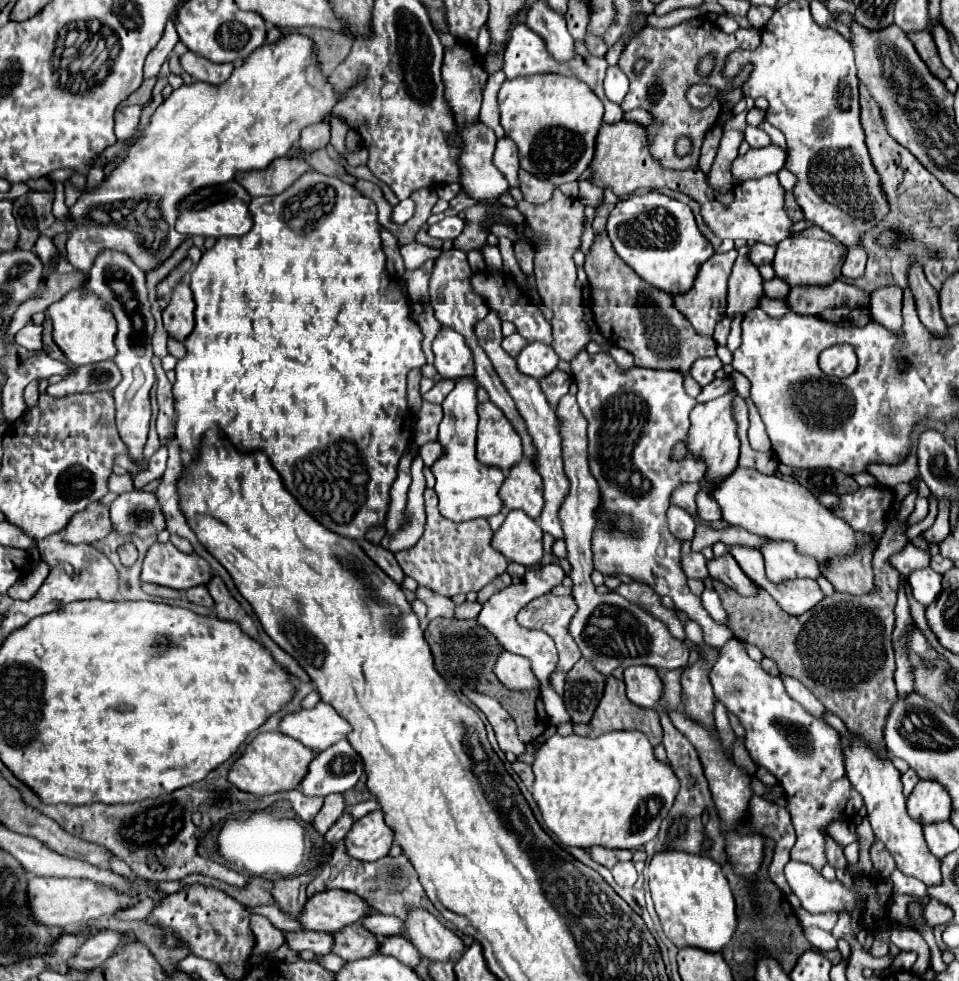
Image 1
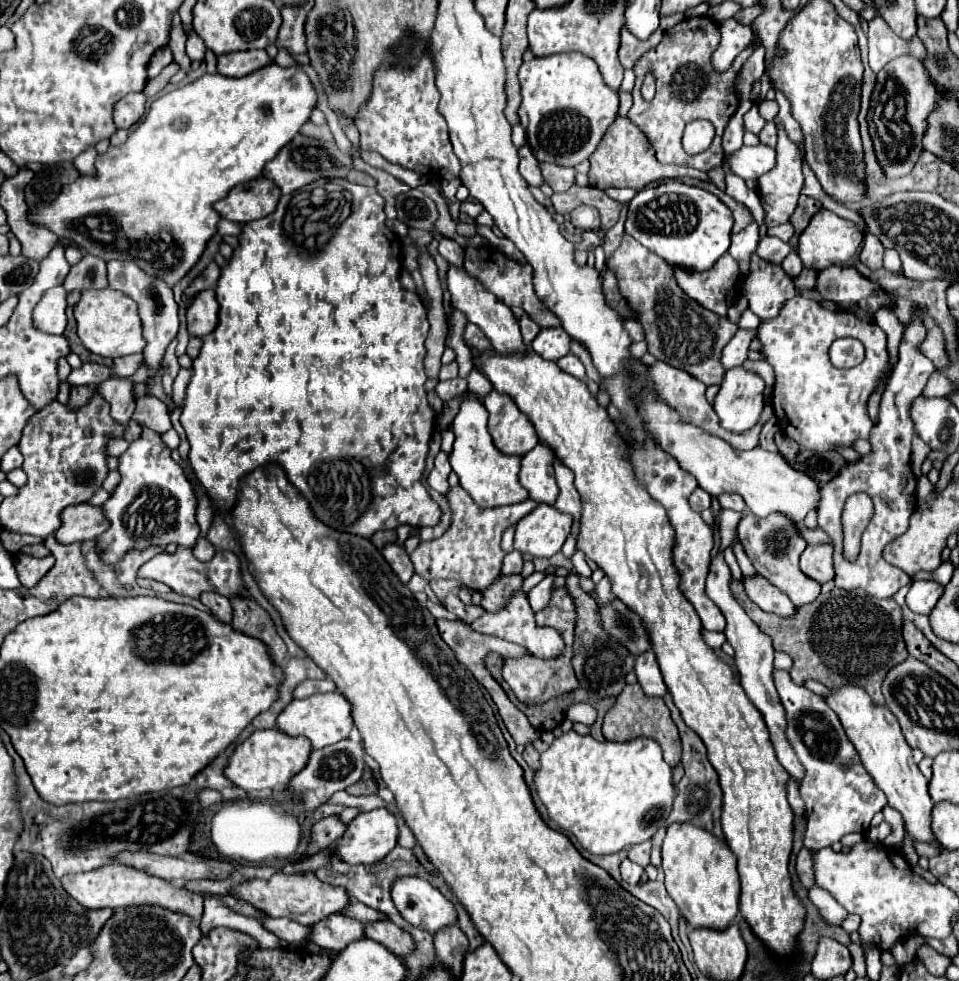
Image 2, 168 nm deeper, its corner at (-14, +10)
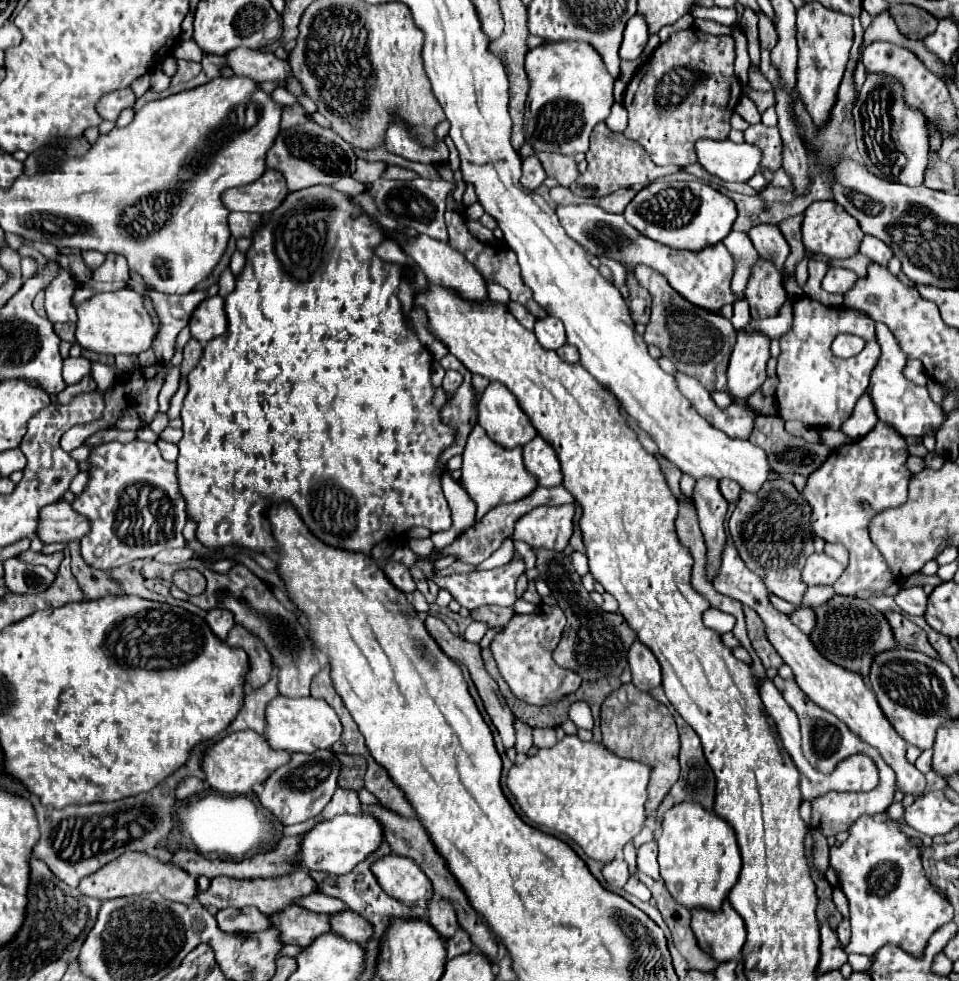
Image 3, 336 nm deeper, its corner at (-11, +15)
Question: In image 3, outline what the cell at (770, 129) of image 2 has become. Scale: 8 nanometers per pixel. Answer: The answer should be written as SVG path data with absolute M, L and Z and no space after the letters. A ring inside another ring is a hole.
M763 123L751 125L745 131L745 143L759 147L761 151L761 169L771 169L773 173L781 167L781 153L783 141L779 127L765 127Z

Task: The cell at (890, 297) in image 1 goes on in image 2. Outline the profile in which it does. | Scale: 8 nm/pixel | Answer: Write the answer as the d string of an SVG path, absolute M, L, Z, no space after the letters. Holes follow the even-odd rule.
M912 314L912 320L906 324L906 330L898 346L898 362L890 378L886 380L886 390L880 400L878 422L870 434L872 454L862 456L860 462L846 466L846 470L842 470L838 478L820 486L822 504L818 504L818 526L830 536L834 544L834 572L836 572L834 582L838 588L844 588L844 590L862 588L864 592L876 598L890 598L902 586L912 582L908 574L904 574L902 570L898 570L896 566L888 564L882 558L882 550L886 544L890 544L892 540L896 540L900 534L906 532L908 520L912 512L916 510L916 476L912 474L912 468L910 468L910 438L914 430L914 424L910 418L910 406L924 390L928 376L934 372L934 364L920 350L920 344L924 342L924 338L926 338L926 326L918 318L918 314ZM856 492L866 492L872 498L874 516L862 534L858 560L848 562L842 556L840 516L842 516L846 498Z

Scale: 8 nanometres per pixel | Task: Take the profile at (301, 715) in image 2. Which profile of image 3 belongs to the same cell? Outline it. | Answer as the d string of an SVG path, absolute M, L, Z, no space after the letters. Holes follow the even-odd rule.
M279 695L269 701L265 709L265 721L265 739L271 749L283 749L289 753L315 753L319 749L331 749L331 745L341 737L341 721L323 699L289 699Z

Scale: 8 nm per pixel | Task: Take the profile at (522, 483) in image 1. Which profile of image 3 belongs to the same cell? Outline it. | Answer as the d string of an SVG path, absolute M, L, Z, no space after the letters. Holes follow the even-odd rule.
M537 435L533 441L529 441L523 447L523 459L525 459L525 467L537 475L539 485L555 487L563 481L557 453L543 437Z

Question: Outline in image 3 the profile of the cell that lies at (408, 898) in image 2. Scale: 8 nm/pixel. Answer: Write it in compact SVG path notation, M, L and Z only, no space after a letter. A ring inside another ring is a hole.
M385 855L371 865L373 875L377 877L383 891L405 905L415 905L433 897L431 881L421 873L415 861L401 855Z

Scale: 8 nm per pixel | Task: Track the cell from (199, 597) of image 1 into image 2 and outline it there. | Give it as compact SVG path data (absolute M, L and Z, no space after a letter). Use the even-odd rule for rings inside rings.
M202 592L200 602L206 604L218 620L222 620L222 622L232 620L232 606L230 606L230 600L226 596L216 594L216 592Z

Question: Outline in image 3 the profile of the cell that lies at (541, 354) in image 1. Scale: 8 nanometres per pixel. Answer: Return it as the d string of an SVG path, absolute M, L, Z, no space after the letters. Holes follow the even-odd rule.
M543 317L535 323L535 337L545 349L559 349L565 345L565 329L563 323L555 317Z

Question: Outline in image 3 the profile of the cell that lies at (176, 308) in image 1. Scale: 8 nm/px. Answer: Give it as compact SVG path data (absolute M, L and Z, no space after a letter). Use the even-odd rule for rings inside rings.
M211 297L205 299L191 317L191 335L201 341L207 343L213 337L219 337L227 331L227 315L225 315L225 303L223 297Z

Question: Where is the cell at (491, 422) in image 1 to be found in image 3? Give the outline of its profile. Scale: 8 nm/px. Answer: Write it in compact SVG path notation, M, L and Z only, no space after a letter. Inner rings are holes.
M489 383L477 409L479 425L501 447L523 447L537 435L537 429L519 407L515 395L501 383Z

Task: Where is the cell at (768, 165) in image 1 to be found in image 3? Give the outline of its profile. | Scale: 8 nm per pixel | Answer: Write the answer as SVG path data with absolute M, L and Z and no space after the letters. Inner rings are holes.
M699 139L695 143L695 153L699 165L713 177L721 181L741 181L747 183L757 171L761 153L753 145L747 143L733 143L713 141L713 139Z

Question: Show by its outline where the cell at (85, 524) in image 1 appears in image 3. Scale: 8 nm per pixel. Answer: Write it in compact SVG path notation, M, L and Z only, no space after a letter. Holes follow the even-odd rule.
M57 501L41 509L37 537L47 543L69 543L87 533L87 517L79 517L69 503Z

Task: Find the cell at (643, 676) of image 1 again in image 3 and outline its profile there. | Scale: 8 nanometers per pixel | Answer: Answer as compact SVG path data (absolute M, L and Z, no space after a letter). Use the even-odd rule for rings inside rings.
M635 641L629 649L629 665L633 673L633 683L641 691L651 691L661 685L661 667L653 651L643 645L641 641Z

